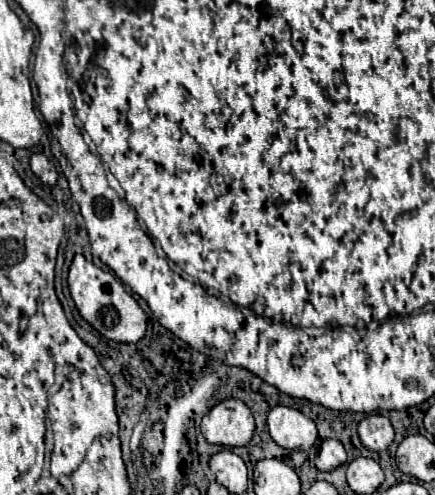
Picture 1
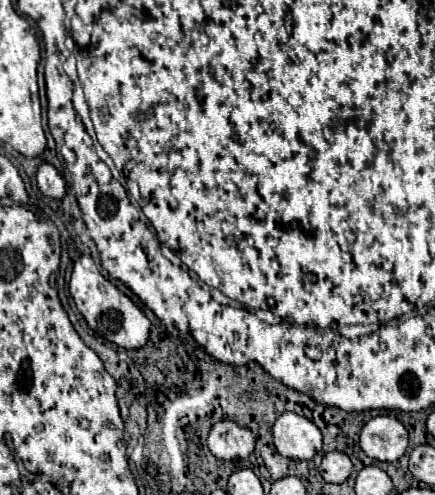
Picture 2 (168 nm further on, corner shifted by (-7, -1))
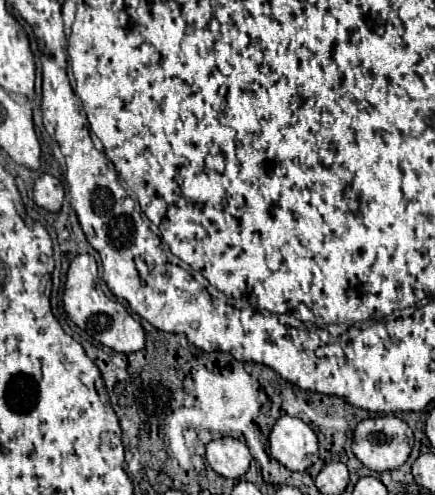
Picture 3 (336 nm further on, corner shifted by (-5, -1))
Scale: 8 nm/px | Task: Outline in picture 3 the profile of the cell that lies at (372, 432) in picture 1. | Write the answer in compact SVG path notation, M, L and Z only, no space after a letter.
M380 415L380 417L370 417L370 419L364 419L358 423L358 427L354 431L352 451L364 467L368 467L376 473L382 473L382 471L394 471L402 463L406 463L406 459L410 457L412 445L414 445L412 429L402 419L398 419L394 415Z

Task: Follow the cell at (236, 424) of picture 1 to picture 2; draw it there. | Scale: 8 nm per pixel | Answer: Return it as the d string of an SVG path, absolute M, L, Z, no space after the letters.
M224 419L212 425L208 447L218 459L246 459L254 451L254 433L250 427L238 425L232 419Z

